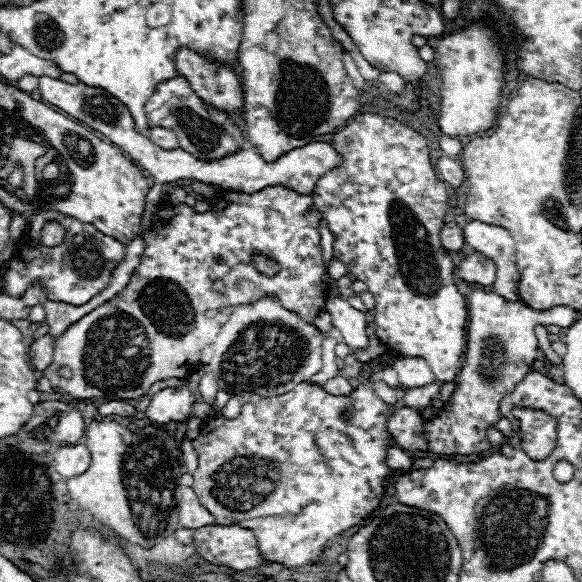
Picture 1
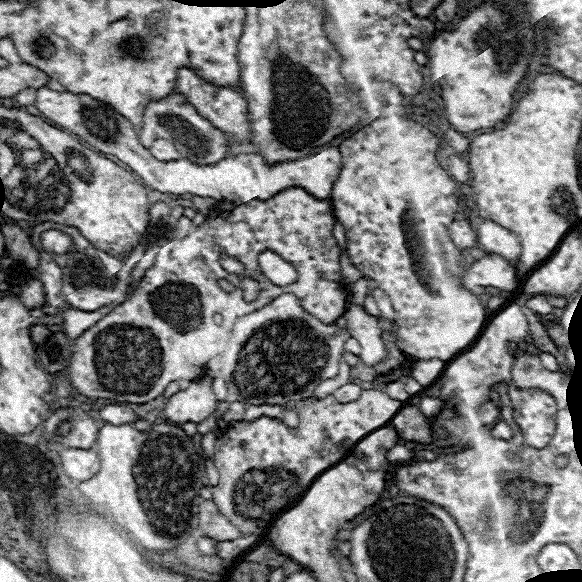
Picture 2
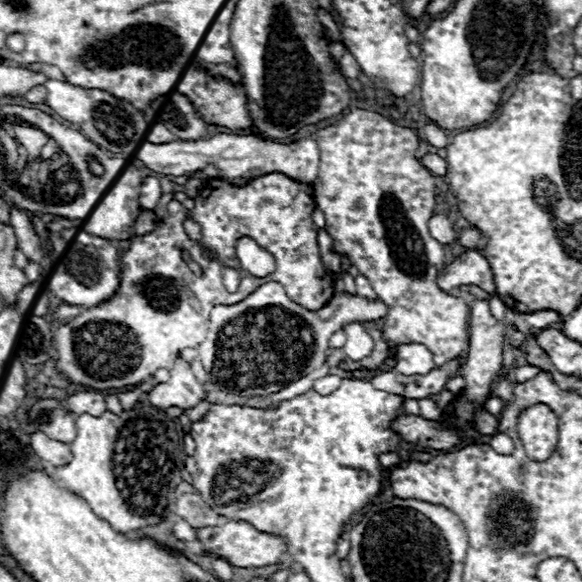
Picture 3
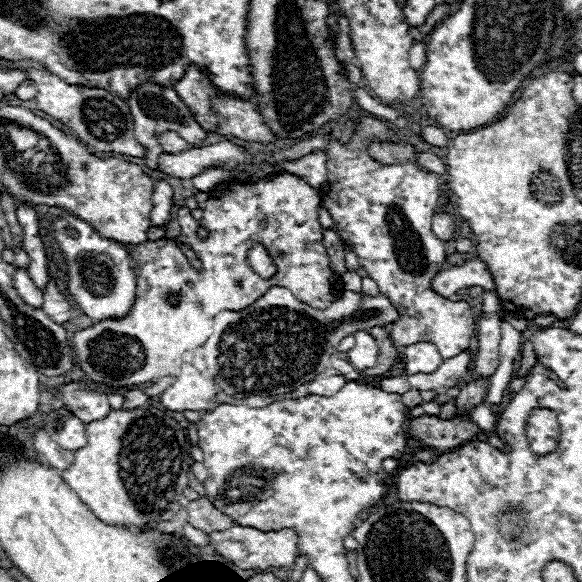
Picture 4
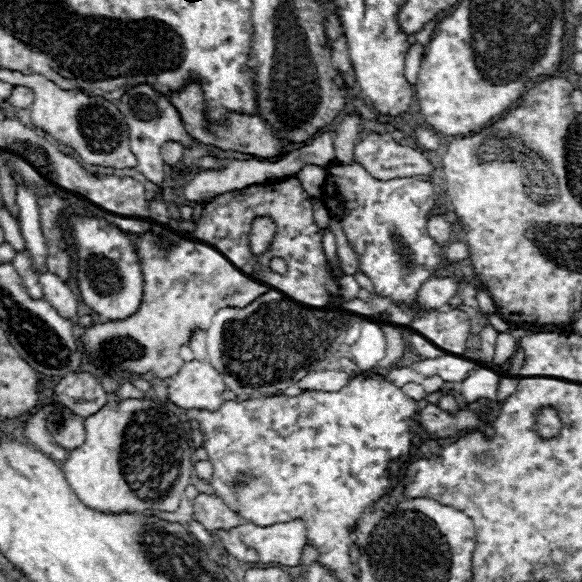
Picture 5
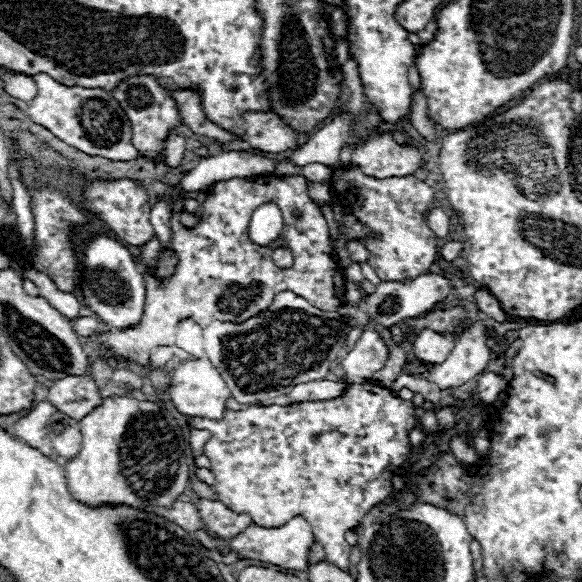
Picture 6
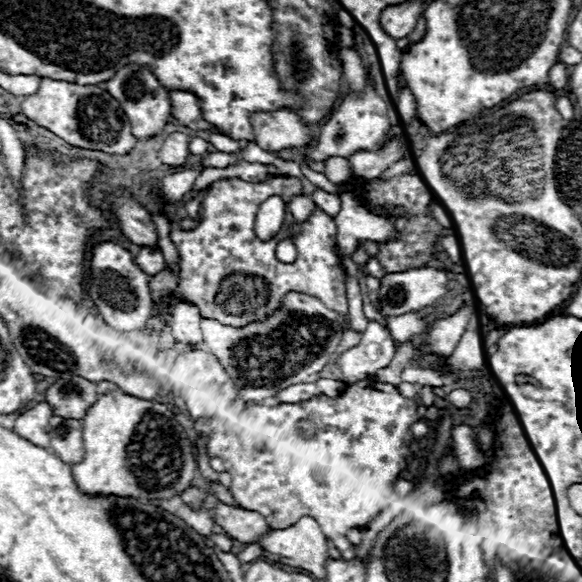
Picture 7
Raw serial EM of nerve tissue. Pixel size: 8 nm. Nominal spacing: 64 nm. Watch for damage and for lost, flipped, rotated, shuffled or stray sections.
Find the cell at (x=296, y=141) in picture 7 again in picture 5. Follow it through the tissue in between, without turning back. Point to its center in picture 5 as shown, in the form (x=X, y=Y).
(x=241, y=133)

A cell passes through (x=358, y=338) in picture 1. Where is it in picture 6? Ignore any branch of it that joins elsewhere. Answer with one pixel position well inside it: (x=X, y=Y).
(x=369, y=355)

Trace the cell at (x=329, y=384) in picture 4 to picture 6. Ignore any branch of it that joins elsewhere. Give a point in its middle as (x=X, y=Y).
(x=323, y=389)

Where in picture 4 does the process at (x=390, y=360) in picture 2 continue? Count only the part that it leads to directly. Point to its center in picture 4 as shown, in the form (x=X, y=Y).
(x=388, y=353)

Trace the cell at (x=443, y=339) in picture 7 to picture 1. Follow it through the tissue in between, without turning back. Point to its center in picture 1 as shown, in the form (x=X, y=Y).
(x=413, y=373)

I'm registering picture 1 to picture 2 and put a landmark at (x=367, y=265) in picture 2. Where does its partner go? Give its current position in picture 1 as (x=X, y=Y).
(x=352, y=257)

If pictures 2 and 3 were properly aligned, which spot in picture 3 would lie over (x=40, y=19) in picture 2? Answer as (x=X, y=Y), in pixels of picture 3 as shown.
(x=51, y=14)

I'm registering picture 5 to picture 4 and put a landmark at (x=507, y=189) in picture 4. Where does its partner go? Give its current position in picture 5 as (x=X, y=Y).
(x=506, y=193)

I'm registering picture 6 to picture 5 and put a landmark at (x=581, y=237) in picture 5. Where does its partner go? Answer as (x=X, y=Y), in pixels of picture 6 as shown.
(x=581, y=233)

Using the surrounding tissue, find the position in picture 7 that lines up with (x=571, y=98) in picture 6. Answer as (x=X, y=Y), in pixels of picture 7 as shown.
(x=559, y=100)

